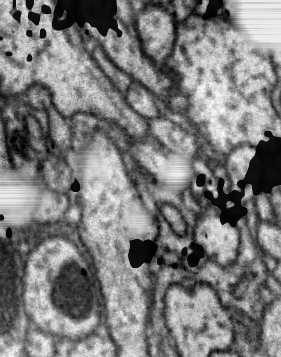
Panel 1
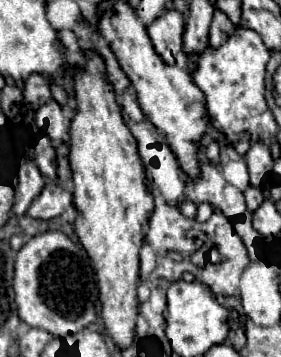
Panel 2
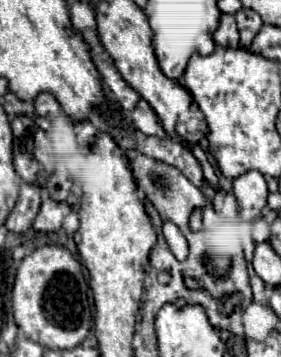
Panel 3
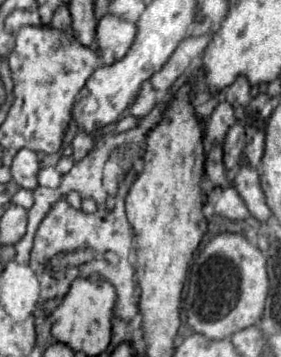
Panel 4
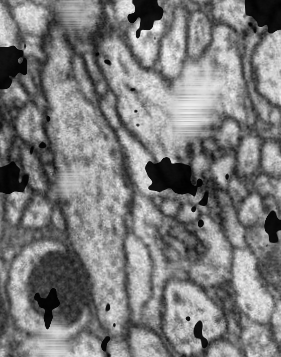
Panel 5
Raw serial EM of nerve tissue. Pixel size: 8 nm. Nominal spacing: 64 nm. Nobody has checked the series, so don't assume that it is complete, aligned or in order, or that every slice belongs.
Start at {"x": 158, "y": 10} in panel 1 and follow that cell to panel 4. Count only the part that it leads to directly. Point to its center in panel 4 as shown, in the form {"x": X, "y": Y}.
{"x": 114, "y": 38}

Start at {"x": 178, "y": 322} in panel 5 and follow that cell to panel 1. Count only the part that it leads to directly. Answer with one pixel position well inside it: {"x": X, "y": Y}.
{"x": 199, "y": 324}

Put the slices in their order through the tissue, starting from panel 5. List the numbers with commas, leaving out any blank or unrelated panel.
5, 2, 4, 3, 1

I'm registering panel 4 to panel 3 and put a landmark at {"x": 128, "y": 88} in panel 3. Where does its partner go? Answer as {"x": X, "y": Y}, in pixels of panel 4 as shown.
{"x": 163, "y": 70}

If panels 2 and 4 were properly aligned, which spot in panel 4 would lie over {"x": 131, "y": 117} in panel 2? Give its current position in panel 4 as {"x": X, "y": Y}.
{"x": 147, "y": 113}

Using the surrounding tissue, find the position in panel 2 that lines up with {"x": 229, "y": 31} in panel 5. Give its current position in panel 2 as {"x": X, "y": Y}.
{"x": 255, "y": 39}

